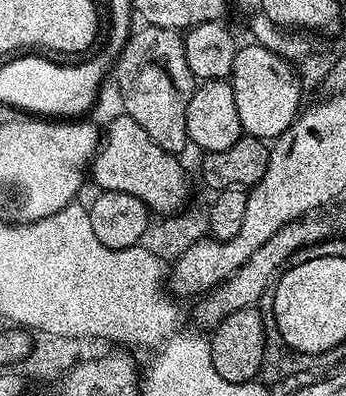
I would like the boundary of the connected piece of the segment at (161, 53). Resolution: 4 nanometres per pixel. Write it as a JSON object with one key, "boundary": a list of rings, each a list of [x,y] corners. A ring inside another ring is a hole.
{"boundary":[[[141,26],[141,31],[133,30],[124,43],[124,48],[114,64],[114,76],[120,86],[120,99],[124,102],[123,114],[134,117],[142,129],[162,145],[171,155],[179,156],[180,151],[189,150],[186,129],[186,109],[190,97],[198,86],[198,81],[190,73],[186,61],[183,34],[174,29]]]}

